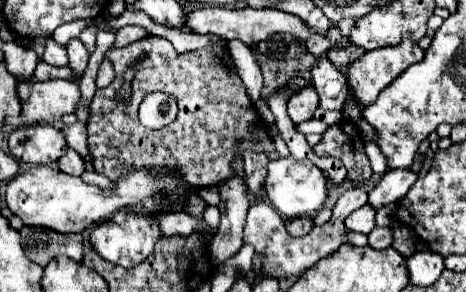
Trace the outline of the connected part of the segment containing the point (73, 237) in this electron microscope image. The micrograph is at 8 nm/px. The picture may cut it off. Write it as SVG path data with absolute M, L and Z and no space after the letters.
M23 226L19 232L25 254L41 268L45 268L47 262L51 262L51 258L59 254L65 254L75 262L81 262L83 258L81 234L59 234L55 230L37 226Z

